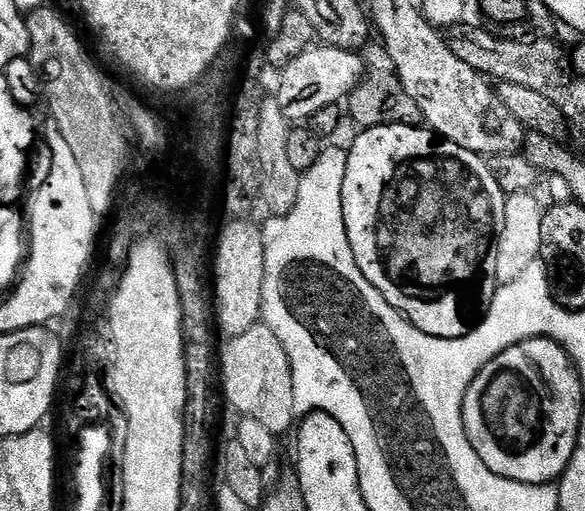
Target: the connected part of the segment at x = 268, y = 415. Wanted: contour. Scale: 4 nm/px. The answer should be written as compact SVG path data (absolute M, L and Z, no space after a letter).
M257 324L242 332L242 336L227 339L218 358L218 369L223 397L237 415L258 420L258 424L270 428L277 436L293 429L298 415L294 408L292 365L286 356L286 348L269 326Z

